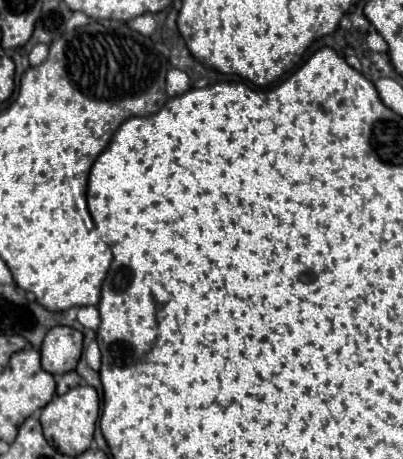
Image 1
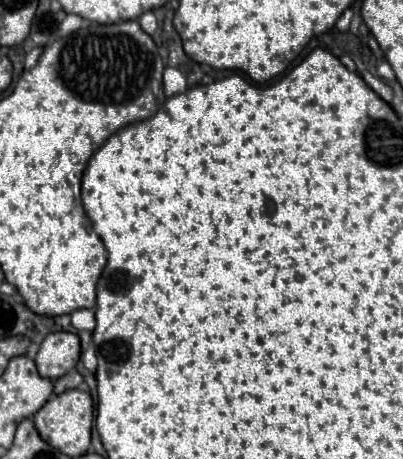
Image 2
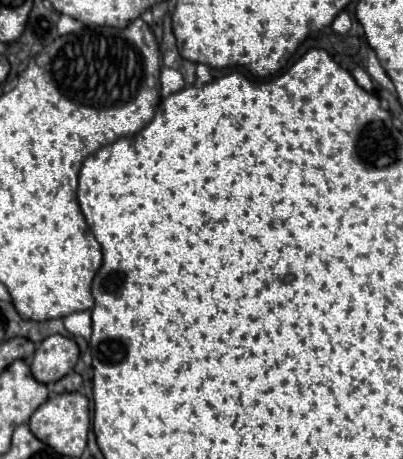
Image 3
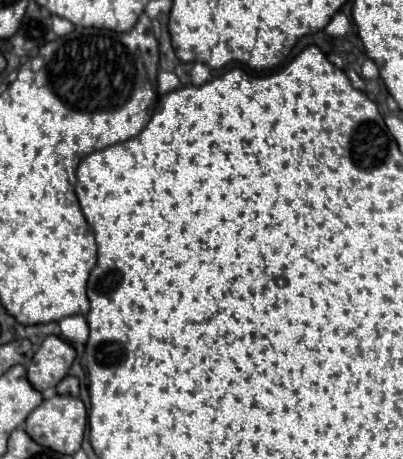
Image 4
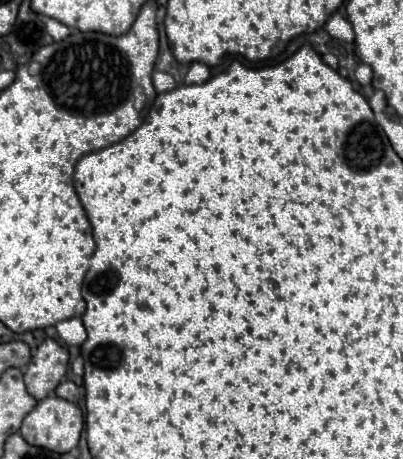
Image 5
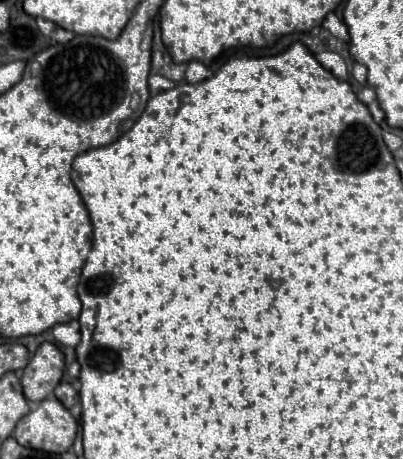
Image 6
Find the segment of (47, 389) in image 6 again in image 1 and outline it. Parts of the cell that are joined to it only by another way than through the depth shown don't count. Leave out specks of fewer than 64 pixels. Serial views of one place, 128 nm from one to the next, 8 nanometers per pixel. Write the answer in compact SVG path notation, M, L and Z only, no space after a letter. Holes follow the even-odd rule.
M54 326L42 342L42 368L54 376L76 368L82 354L82 332L70 326Z

